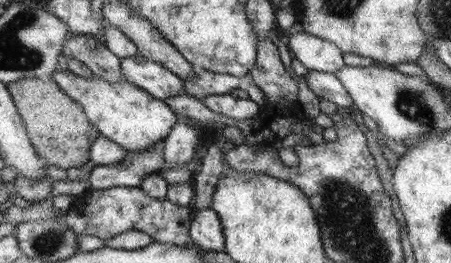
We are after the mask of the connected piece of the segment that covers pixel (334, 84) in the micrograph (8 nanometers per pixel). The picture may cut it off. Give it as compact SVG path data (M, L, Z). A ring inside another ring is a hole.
M313 70L305 75L304 80L307 83L307 89L313 91L319 99L331 101L342 111L349 111L350 106L353 106L353 99L337 79L336 73Z

